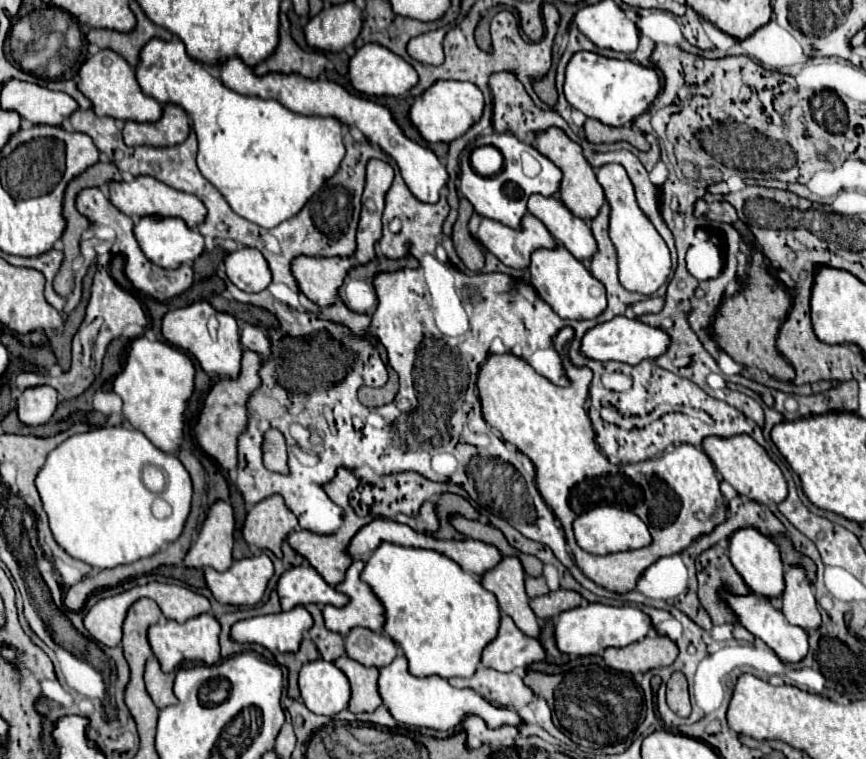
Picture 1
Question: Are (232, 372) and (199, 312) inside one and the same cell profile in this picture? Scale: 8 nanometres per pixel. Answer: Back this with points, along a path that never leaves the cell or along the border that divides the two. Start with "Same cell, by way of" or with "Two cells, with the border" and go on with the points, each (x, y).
Same cell, by way of (214, 361)

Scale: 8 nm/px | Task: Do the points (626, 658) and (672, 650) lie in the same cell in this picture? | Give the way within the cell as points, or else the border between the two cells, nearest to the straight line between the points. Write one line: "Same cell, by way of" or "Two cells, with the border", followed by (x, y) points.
Same cell, by way of (649, 655)

